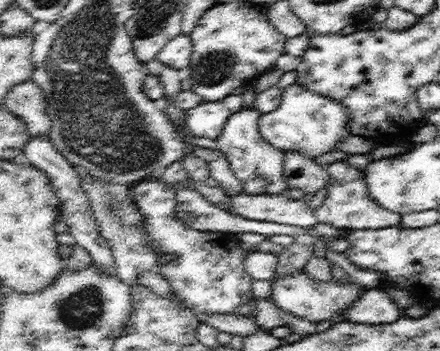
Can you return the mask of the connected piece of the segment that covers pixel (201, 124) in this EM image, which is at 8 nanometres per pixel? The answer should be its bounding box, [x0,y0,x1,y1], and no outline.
[187,102,232,140]

